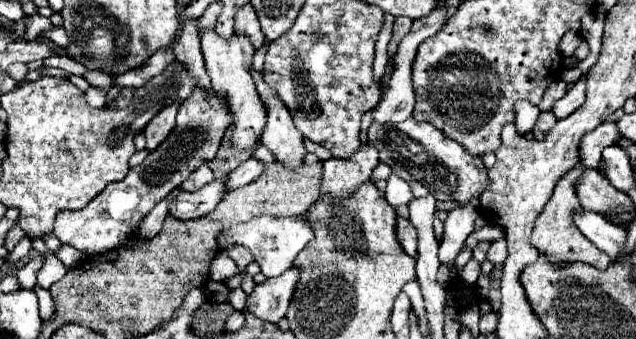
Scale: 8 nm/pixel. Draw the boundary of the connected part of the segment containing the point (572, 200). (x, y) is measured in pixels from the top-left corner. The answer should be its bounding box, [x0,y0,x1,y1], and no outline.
[531,164,613,270]

